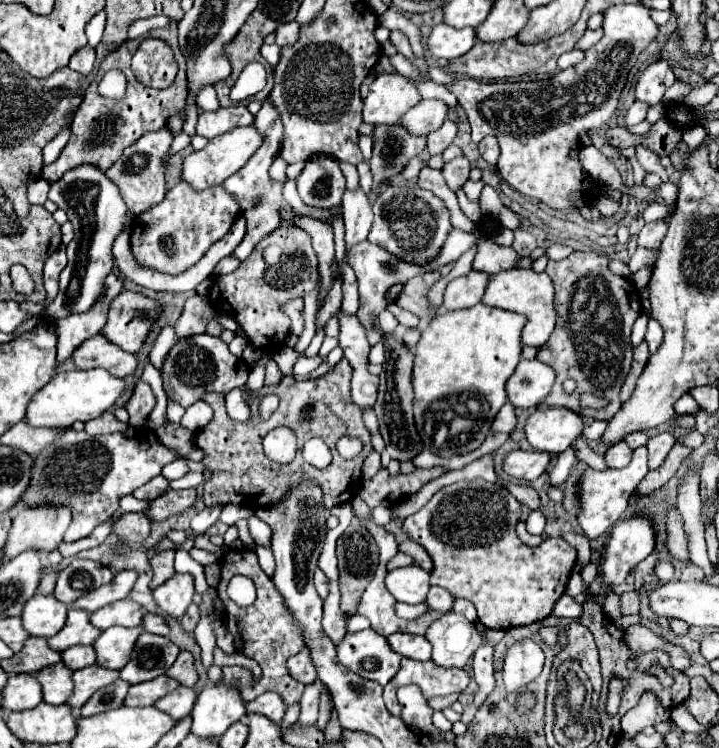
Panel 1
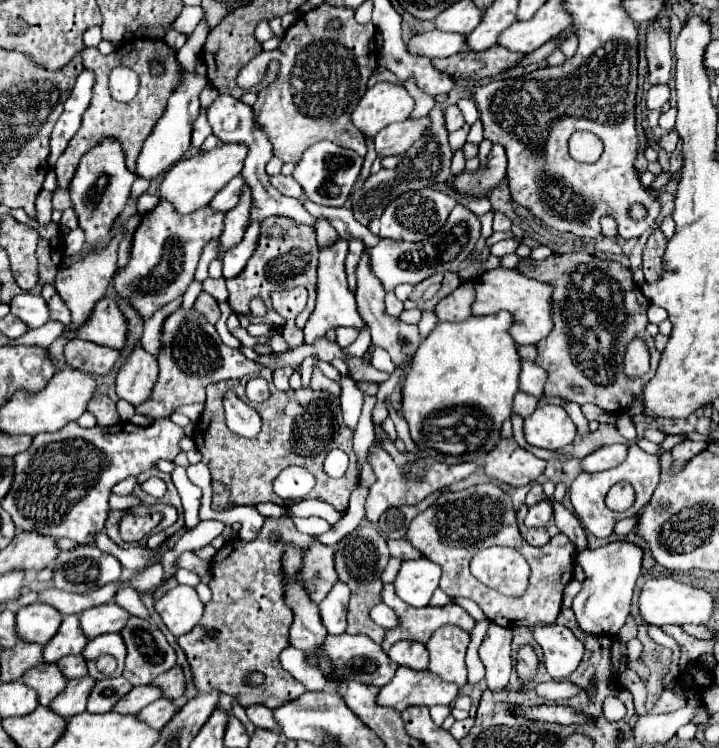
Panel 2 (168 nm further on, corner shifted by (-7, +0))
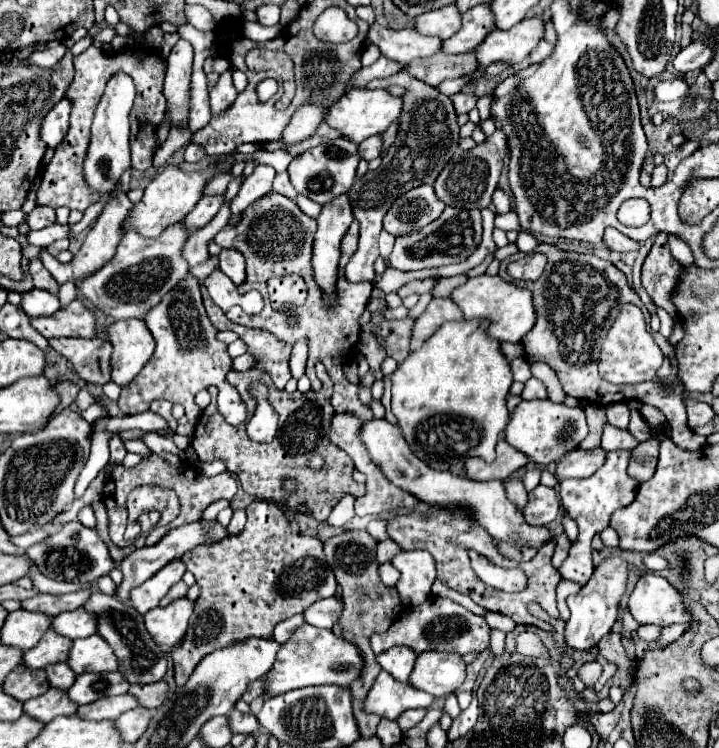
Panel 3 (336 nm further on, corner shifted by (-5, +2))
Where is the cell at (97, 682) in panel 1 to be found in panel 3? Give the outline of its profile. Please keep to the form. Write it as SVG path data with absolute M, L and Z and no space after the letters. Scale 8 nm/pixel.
M50 687L44 695L26 701L26 715L34 717L42 723L50 723L52 719L56 719L60 715L74 715L78 711L78 707L80 705L70 699L66 689Z

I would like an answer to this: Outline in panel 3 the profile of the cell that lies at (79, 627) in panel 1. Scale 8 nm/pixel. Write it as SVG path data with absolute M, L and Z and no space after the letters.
M50 629L50 631L46 631L46 635L40 639L40 643L36 647L32 647L30 651L24 653L24 663L22 665L32 667L32 669L44 669L50 663L68 661L72 643L74 641L70 641L68 637Z

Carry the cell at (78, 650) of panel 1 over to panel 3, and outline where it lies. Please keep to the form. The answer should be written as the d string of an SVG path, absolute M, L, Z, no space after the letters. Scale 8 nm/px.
M68 663L48 665L48 667L46 667L46 675L48 675L50 685L52 685L52 687L58 687L58 689L68 689L68 687L74 685L74 681L76 681L76 673L70 669Z

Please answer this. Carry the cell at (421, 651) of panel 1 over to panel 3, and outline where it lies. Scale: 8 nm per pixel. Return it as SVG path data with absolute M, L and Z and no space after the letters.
M392 647L390 651L384 651L382 655L378 655L376 659L384 671L394 675L394 679L408 681L410 673L414 669L416 653L410 647Z

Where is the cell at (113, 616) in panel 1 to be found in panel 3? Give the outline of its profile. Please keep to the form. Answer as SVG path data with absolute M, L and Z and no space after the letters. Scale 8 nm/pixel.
M80 607L76 611L66 611L62 615L56 615L52 619L52 629L70 639L90 637L98 631L98 617L86 611L84 607Z

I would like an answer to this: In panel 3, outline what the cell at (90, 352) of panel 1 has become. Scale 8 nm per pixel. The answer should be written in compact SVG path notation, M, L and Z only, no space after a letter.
M52 339L50 347L66 357L82 379L100 385L110 381L112 345L106 339Z

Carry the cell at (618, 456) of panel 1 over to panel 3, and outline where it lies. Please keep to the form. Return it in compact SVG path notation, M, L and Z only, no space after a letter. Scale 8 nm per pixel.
M602 447L596 449L576 449L570 451L570 455L564 455L558 463L556 477L568 479L568 477L590 477L602 463L606 461L606 451Z

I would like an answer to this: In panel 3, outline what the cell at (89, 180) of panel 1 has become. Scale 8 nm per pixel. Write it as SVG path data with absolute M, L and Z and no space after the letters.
M120 71L108 81L106 91L98 103L94 123L92 123L92 139L90 139L86 159L84 159L84 179L88 187L94 189L96 193L110 193L118 185L124 171L130 169L130 147L128 147L130 119L128 115L130 115L134 97L136 97L136 87L134 87L132 77Z

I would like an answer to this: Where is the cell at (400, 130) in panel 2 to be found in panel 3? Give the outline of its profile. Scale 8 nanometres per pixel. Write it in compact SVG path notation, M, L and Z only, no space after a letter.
M374 135L374 137L366 139L366 143L360 143L358 145L358 151L360 151L362 159L372 161L372 159L380 157L380 153L382 153L382 141L384 141L382 135Z

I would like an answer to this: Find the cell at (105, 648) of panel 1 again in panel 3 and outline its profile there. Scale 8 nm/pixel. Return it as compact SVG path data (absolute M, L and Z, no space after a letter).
M98 633L76 639L74 647L70 651L68 665L80 675L80 673L104 673L104 671L116 671L118 659L106 639L102 639Z

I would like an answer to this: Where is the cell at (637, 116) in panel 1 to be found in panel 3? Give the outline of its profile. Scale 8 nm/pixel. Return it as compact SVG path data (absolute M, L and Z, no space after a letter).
M666 79L666 81L660 81L660 83L662 83L662 93L658 93L658 85L656 85L654 87L654 97L662 103L670 103L670 101L676 101L676 99L682 99L682 97L690 95L686 81Z

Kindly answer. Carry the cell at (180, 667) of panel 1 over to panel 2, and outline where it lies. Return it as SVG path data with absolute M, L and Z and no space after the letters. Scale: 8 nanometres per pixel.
M174 665L174 669L170 669L168 673L162 673L160 677L156 677L156 681L152 681L152 685L162 689L164 699L176 701L184 695L184 673L178 665Z

